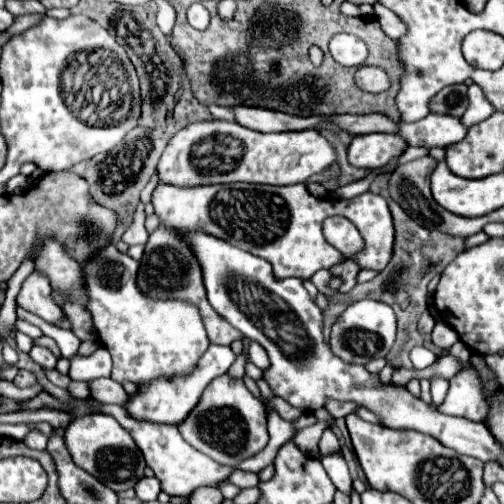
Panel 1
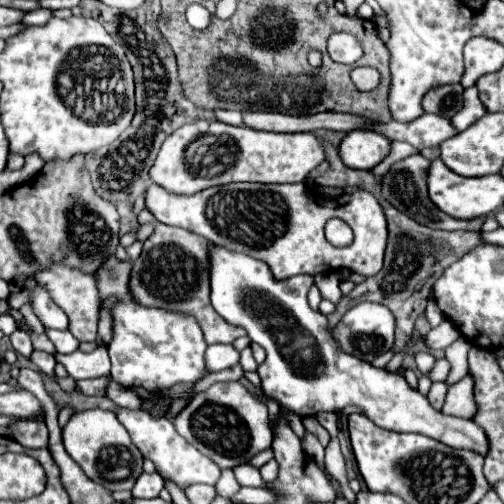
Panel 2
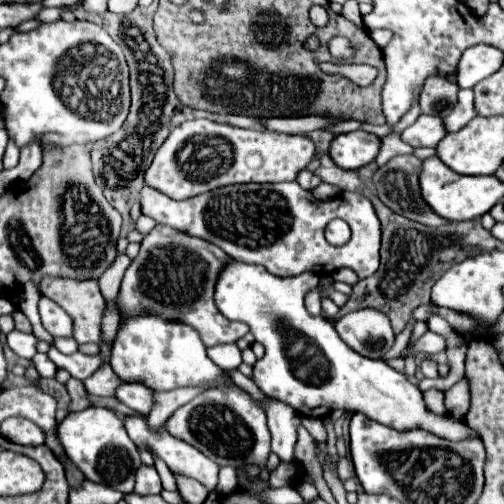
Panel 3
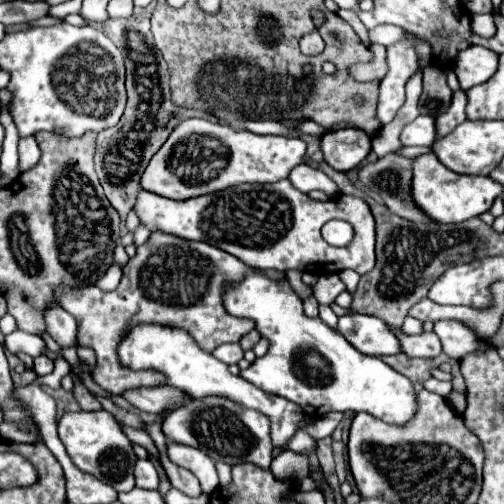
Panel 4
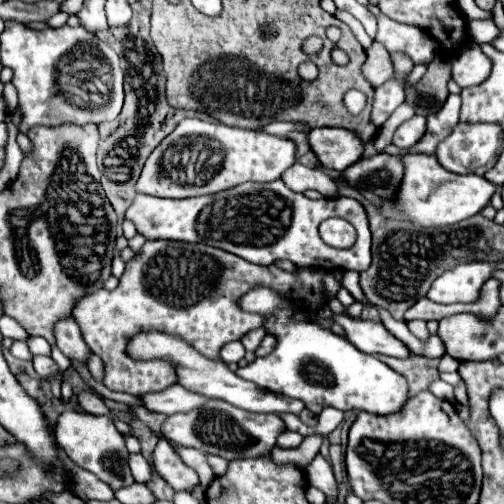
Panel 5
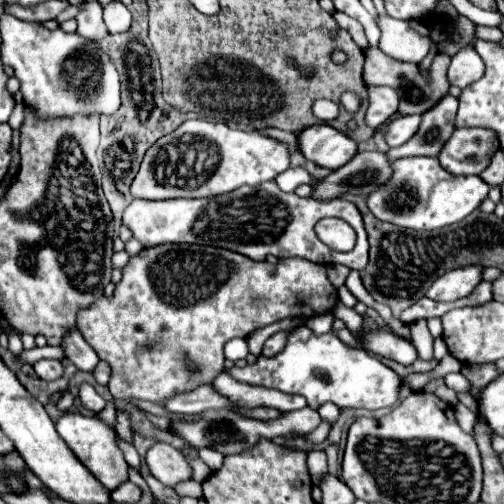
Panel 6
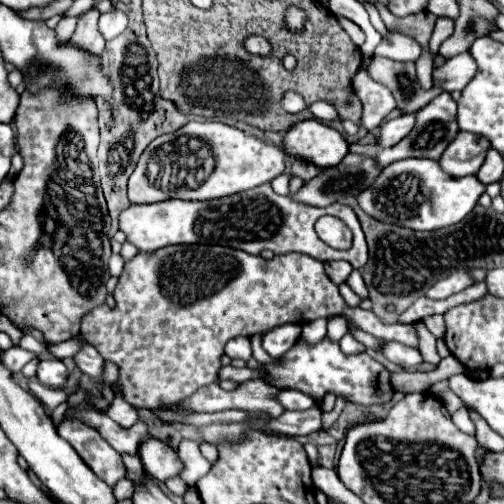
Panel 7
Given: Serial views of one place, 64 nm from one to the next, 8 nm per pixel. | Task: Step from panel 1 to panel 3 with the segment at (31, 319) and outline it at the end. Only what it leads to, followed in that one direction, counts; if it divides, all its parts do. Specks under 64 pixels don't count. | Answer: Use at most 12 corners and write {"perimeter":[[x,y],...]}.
{"perimeter":[[54,338],[54,346],[62,354],[78,350],[74,338]]}

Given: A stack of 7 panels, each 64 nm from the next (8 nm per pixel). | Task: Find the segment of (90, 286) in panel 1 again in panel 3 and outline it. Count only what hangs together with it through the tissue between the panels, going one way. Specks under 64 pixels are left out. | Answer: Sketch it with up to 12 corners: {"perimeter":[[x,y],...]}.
{"perimeter":[[126,316],[112,342],[122,382],[152,390],[232,384],[200,334]]}

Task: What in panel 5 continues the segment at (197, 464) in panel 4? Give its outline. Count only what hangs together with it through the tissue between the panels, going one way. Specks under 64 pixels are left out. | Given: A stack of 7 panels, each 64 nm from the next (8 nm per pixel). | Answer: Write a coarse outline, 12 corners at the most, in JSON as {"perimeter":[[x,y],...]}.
{"perimeter":[[174,446],[176,454],[200,476],[200,488],[216,478],[206,456],[196,448]]}

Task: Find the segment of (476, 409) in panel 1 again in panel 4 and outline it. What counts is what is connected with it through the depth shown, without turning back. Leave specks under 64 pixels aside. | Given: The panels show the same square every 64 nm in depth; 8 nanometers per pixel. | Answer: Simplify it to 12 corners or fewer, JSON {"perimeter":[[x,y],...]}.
{"perimeter":[[452,390],[448,404],[456,414],[464,414],[466,396]]}

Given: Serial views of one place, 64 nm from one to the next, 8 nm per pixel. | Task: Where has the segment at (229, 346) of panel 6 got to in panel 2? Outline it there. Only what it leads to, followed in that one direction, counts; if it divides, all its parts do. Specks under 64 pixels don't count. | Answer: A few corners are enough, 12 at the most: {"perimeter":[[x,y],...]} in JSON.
{"perimeter":[[212,344],[204,356],[208,374],[232,367],[240,353],[232,344]]}

